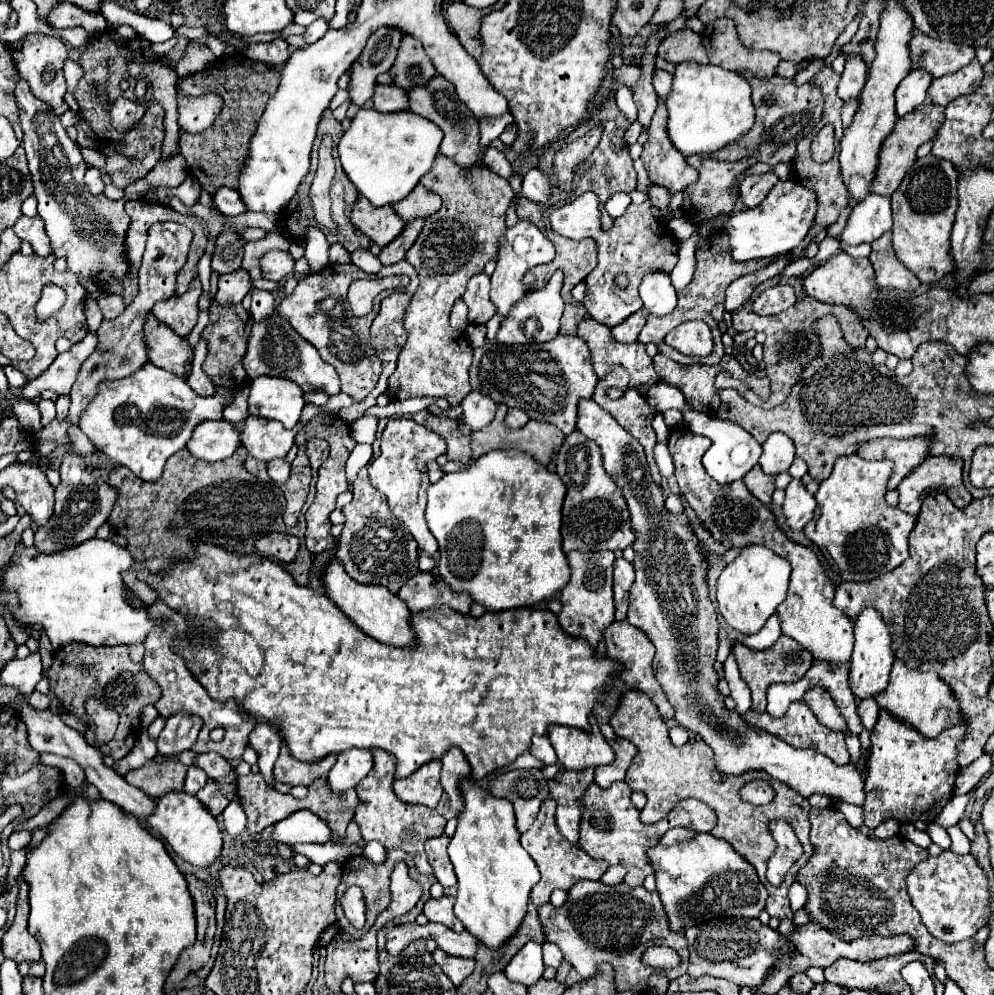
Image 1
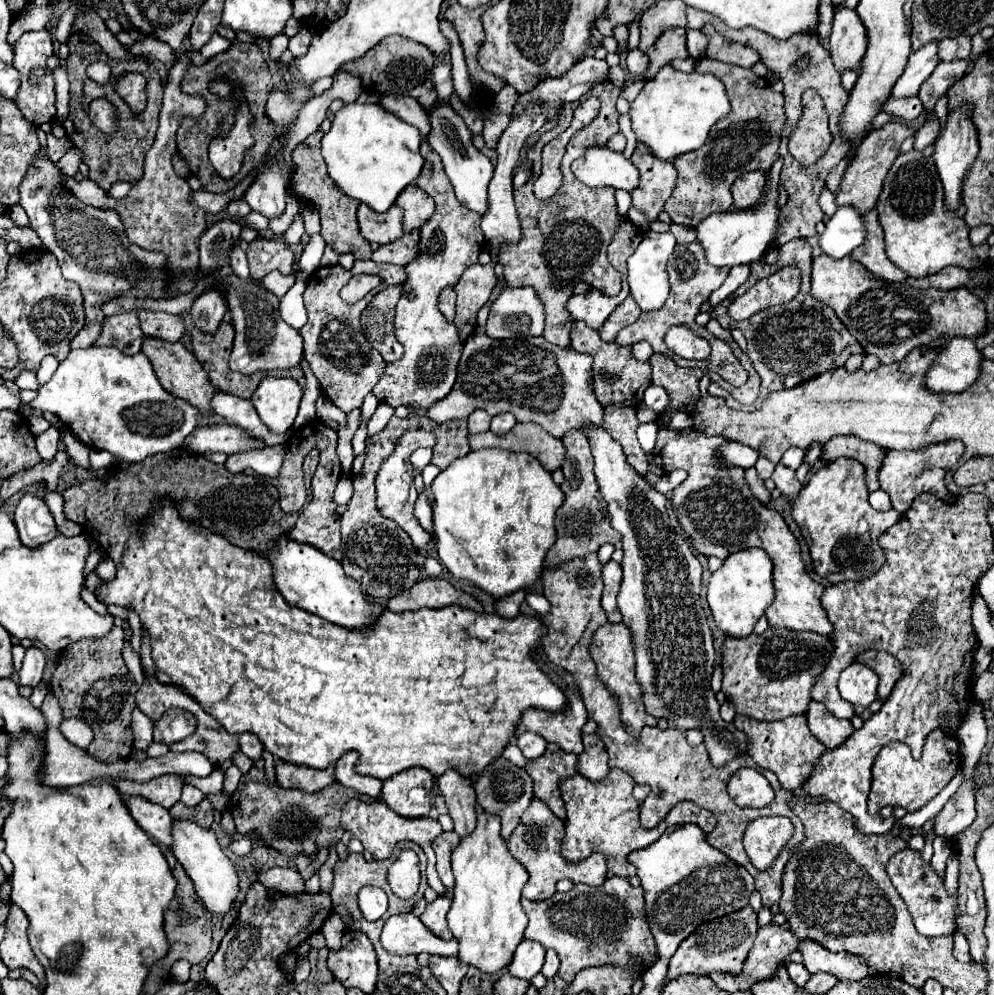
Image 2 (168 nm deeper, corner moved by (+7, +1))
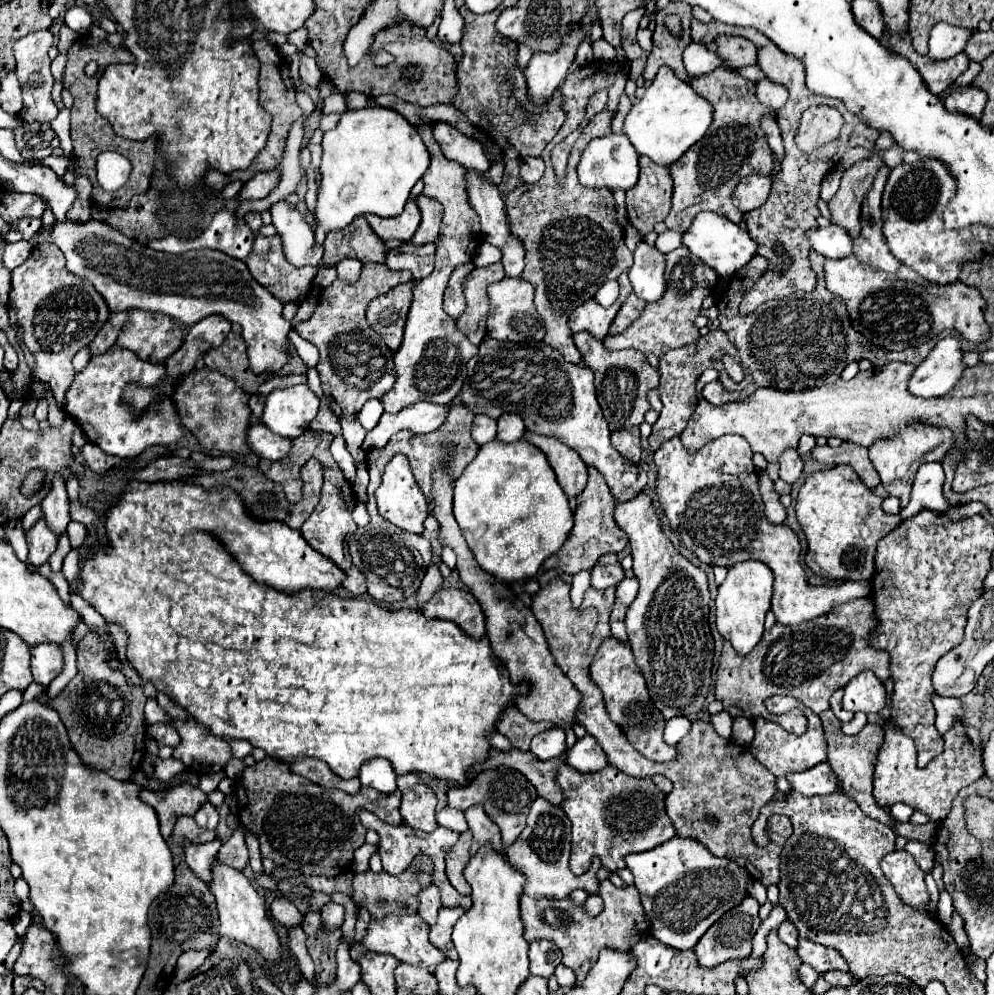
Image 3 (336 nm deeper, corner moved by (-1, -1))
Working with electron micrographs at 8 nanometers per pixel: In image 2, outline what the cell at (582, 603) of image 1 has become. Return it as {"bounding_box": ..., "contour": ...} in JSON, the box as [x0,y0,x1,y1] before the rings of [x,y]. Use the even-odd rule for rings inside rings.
{"bounding_box":[541,554,803,908],"contour":[[[589,554],[585,558],[573,558],[569,562],[559,564],[557,568],[545,570],[543,576],[541,576],[541,582],[543,582],[545,598],[551,602],[549,614],[543,616],[543,622],[545,622],[547,630],[549,630],[547,636],[543,638],[543,650],[547,654],[547,660],[551,664],[555,664],[555,666],[561,666],[561,668],[569,670],[575,676],[575,682],[577,682],[577,686],[581,690],[581,696],[583,696],[585,708],[589,712],[589,718],[595,720],[597,726],[599,726],[597,736],[601,736],[601,740],[607,746],[607,752],[609,752],[609,758],[611,758],[609,766],[625,770],[637,784],[649,784],[652,788],[649,803],[641,804],[641,814],[639,814],[641,826],[643,828],[653,828],[681,800],[695,802],[697,806],[709,810],[717,818],[717,828],[713,830],[713,836],[707,836],[707,842],[711,846],[715,846],[717,850],[721,850],[723,854],[727,854],[729,858],[733,858],[743,868],[747,868],[747,872],[755,878],[755,886],[763,896],[763,906],[765,908],[771,908],[773,904],[779,904],[783,868],[803,842],[803,824],[795,816],[795,812],[789,808],[789,804],[793,800],[793,792],[783,790],[777,776],[771,774],[771,771],[757,766],[749,754],[739,754],[727,766],[713,768],[711,762],[709,762],[705,746],[703,744],[689,746],[687,740],[685,740],[685,734],[681,730],[677,730],[677,728],[659,730],[659,728],[645,726],[641,730],[639,738],[629,736],[625,732],[625,726],[621,724],[619,700],[605,686],[601,686],[601,680],[597,678],[595,662],[591,660],[591,654],[589,654],[589,644],[591,644],[593,632],[607,622],[607,616],[605,616],[603,608],[601,608],[603,580],[601,580],[601,562],[599,562],[597,554]],[[591,622],[593,622],[593,628],[589,628]],[[587,630],[591,630],[591,638],[585,636]],[[743,766],[753,766],[771,782],[771,786],[775,790],[775,800],[771,802],[769,808],[761,808],[761,810],[739,808],[729,798],[727,782]],[[659,792],[663,792],[663,794],[658,795]],[[763,816],[787,816],[793,822],[794,835],[781,851],[779,860],[767,872],[757,872],[753,868],[753,864],[749,862],[745,850],[743,850],[743,832],[745,832],[749,820],[755,820],[755,818]]]}

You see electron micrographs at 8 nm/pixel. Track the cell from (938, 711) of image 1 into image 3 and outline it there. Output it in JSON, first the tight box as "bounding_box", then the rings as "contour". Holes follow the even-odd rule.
{"bounding_box":[715,598,889,720],"contour":[[[857,598],[853,602],[845,602],[843,606],[835,606],[833,612],[823,614],[821,618],[797,624],[797,626],[783,626],[775,624],[771,630],[763,632],[763,638],[755,646],[753,652],[747,656],[739,656],[729,642],[723,644],[719,668],[717,668],[717,680],[715,680],[715,698],[723,702],[723,708],[733,716],[745,716],[745,718],[765,718],[771,720],[773,716],[767,712],[763,700],[773,694],[789,694],[801,700],[807,708],[821,714],[829,710],[829,698],[837,688],[843,688],[857,672],[871,670],[877,674],[877,678],[887,680],[889,678],[889,654],[883,650],[877,650],[871,646],[869,636],[873,632],[873,626],[877,624],[877,618],[873,618],[873,602],[867,598]]]}

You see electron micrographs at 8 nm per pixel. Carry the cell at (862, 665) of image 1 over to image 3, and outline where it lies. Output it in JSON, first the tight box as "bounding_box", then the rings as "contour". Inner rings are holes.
{"bounding_box":[843,670,887,712],"contour":[[[863,670],[847,686],[843,706],[849,712],[879,712],[887,706],[887,692],[883,682],[871,672]]]}

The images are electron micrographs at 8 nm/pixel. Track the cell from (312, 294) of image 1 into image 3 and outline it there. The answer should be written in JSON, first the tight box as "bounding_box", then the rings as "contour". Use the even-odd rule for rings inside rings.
{"bounding_box":[295,264,409,416],"contour":[[[365,264],[357,284],[345,284],[337,278],[329,288],[321,292],[321,300],[313,316],[295,326],[295,332],[307,342],[315,344],[321,352],[317,372],[321,376],[323,392],[331,402],[331,410],[337,416],[357,414],[367,400],[381,398],[393,388],[393,352],[385,340],[367,324],[365,310],[373,298],[409,280],[409,272],[393,272],[385,264]]]}

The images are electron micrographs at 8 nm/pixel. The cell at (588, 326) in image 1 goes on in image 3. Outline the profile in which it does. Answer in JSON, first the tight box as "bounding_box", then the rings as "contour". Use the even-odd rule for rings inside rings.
{"bounding_box":[573,332,659,432],"contour":[[[579,332],[573,336],[577,350],[583,354],[583,362],[595,374],[595,388],[597,388],[597,402],[603,410],[605,420],[609,422],[609,430],[617,432],[623,428],[639,426],[643,422],[645,412],[651,408],[647,402],[647,392],[659,386],[659,372],[651,368],[647,356],[639,350],[619,350],[611,352],[603,346],[601,340],[593,338],[587,332]]]}

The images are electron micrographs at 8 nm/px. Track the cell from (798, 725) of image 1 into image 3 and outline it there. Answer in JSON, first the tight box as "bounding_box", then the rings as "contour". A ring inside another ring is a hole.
{"bounding_box":[749,696,827,776],"contour":[[[783,696],[787,698],[787,702],[781,702],[783,706],[783,712],[785,710],[791,710],[791,708],[801,708],[809,720],[809,728],[803,736],[795,736],[795,734],[789,734],[787,730],[783,730],[779,724],[775,722],[767,722],[763,718],[757,718],[753,720],[753,726],[755,726],[755,740],[749,744],[749,752],[773,774],[773,776],[785,776],[787,772],[805,772],[821,762],[827,760],[827,742],[825,742],[825,736],[823,736],[823,726],[821,726],[821,720],[817,714],[813,714],[807,706],[803,706],[801,702],[797,702],[795,698],[789,698],[789,696]]]}

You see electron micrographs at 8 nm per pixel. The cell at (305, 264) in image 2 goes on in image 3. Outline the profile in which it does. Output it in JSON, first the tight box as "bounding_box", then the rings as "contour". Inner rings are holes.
{"bounding_box":[313,106,429,242],"contour":[[[381,106],[343,112],[339,124],[333,130],[327,130],[323,134],[321,148],[323,148],[321,164],[319,164],[321,184],[317,188],[317,204],[313,212],[317,222],[315,226],[317,242],[323,242],[327,232],[345,228],[349,222],[353,222],[355,216],[375,214],[381,218],[393,218],[401,214],[411,188],[429,168],[429,152],[421,136],[417,134],[417,130],[395,110],[381,108]]]}

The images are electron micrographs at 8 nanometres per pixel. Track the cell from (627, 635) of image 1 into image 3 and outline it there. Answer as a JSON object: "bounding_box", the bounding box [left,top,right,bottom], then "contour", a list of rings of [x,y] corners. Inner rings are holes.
{"bounding_box":[591,638,677,762],"contour":[[[607,638],[599,646],[599,650],[591,662],[591,680],[603,692],[603,700],[605,700],[609,718],[623,730],[623,734],[627,736],[627,740],[639,754],[643,754],[645,758],[655,760],[655,762],[669,762],[677,756],[677,750],[673,746],[667,746],[663,740],[663,728],[665,728],[667,720],[653,706],[653,700],[645,686],[645,678],[633,660],[633,652],[631,652],[629,644],[621,644],[615,638]]]}

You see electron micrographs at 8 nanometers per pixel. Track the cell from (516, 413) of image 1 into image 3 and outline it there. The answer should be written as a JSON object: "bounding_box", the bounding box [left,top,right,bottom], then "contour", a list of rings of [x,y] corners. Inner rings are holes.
{"bounding_box":[497,414,525,442],"contour":[[[501,414],[501,418],[497,418],[497,438],[501,442],[515,442],[523,434],[525,426],[517,414]]]}

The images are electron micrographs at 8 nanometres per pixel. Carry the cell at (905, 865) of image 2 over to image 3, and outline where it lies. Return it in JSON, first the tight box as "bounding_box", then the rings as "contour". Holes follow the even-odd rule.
{"bounding_box":[881,850,929,912],"contour":[[[893,850],[881,860],[881,870],[901,896],[901,900],[913,908],[929,912],[929,892],[925,886],[925,874],[905,850]]]}

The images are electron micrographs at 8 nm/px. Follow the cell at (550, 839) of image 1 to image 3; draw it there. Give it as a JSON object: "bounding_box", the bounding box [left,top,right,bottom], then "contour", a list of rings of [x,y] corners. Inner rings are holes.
{"bounding_box":[505,798,601,900],"contour":[[[537,798],[531,804],[525,830],[519,834],[519,838],[513,842],[513,846],[509,846],[505,850],[505,856],[515,870],[523,872],[523,876],[525,876],[523,894],[527,894],[531,898],[559,898],[561,900],[561,898],[567,898],[577,888],[583,888],[591,894],[599,892],[599,880],[595,874],[601,868],[601,860],[595,858],[591,868],[585,874],[575,876],[569,870],[569,850],[571,850],[569,818],[561,810],[561,806],[553,806],[551,802]]]}

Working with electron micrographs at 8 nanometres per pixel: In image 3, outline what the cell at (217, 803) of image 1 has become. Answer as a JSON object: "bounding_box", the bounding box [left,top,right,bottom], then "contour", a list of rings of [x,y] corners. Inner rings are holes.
{"bounding_box":[173,816,217,846],"contour":[[[181,816],[173,828],[173,842],[181,846],[181,842],[209,842],[215,840],[217,832],[201,830],[191,816]]]}

